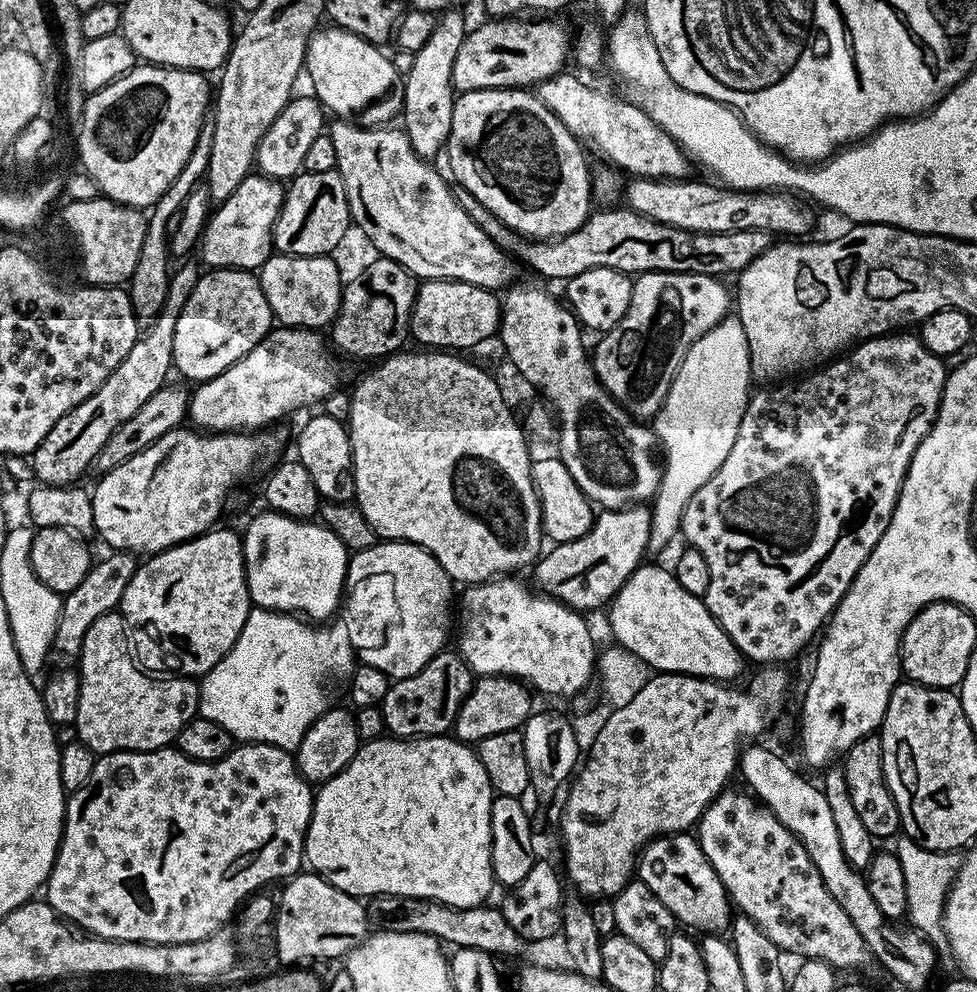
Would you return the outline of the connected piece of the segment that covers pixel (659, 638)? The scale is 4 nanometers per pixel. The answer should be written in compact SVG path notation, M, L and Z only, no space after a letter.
M641 563L635 574L623 584L618 594L612 599L608 612L608 624L612 627L612 636L619 647L637 655L642 662L649 665L657 673L677 672L683 676L701 676L704 680L717 682L735 681L735 676L746 665L734 642L722 630L722 626L710 614L701 597L690 594L690 590L682 590L676 580L675 571L659 568L656 564Z

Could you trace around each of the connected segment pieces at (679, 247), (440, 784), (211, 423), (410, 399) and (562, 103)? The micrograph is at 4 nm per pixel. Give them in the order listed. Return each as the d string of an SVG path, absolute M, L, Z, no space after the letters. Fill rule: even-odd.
M457 187L455 194L462 210L466 210L466 214L470 214L470 218L474 218L474 222L478 222L480 229L498 247L512 254L517 252L538 275L545 276L548 280L560 280L559 282L567 282L570 278L582 274L582 270L594 270L595 268L609 268L629 274L689 272L690 274L710 274L717 278L735 277L746 266L750 266L750 262L754 262L754 258L758 258L758 254L771 248L774 243L772 233L764 232L762 229L734 230L726 233L688 232L686 229L678 229L674 226L662 225L658 221L652 221L650 218L641 216L624 206L608 206L600 210L604 212L593 211L589 215L588 221L581 228L555 240L533 240L507 228L493 212L486 210L486 206L479 204L465 188Z
M451 735L421 736L419 738L381 738L361 743L355 758L334 778L319 785L312 801L312 817L304 835L304 860L316 875L328 880L338 890L357 898L371 898L382 894L417 896L423 900L437 900L452 908L473 908L487 901L488 891L494 888L492 875L492 835L490 810L494 793L482 762L469 745L460 743Z
M273 327L234 366L195 385L196 392L194 388L188 401L187 419L208 434L251 432L267 429L287 412L326 399L340 384L341 361L330 351L325 337L323 340L320 336L323 335L319 331L310 328Z
M401 350L401 351L399 351L399 352L393 352L393 353L392 353L392 355L391 355L391 356L385 356L385 357L384 357L384 359L383 359L383 360L381 360L381 361L379 361L379 363L377 363L377 364L376 364L376 365L375 365L375 366L372 366L372 367L369 367L369 368L372 368L372 369L370 369L370 370L369 370L369 372L368 372L368 373L366 373L366 374L365 374L365 376L364 376L364 377L362 377L362 378L361 378L361 380L360 380L360 381L358 381L358 382L357 382L357 384L356 384L356 389L354 389L354 390L353 390L353 392L352 392L352 401L350 401L350 402L349 402L349 404L348 404L348 416L347 416L347 415L346 415L346 427L347 427L347 429L348 429L348 437L349 437L349 438L350 438L350 442L351 442L351 443L352 443L352 473L353 473L353 474L354 474L354 482L355 482L355 483L356 483L356 498L355 498L355 501L354 501L354 503L355 503L355 505L356 505L356 507L357 507L357 508L360 508L360 509L361 509L361 510L362 510L362 514L363 514L363 515L364 515L364 517L365 517L365 518L366 518L366 522L370 522L370 526L371 526L371 527L372 527L372 529L373 529L373 530L374 530L374 531L376 531L376 535L377 535L377 537L379 537L379 539L380 539L380 540L381 540L381 541L404 541L404 542L406 542L406 543L412 543L412 544L416 544L416 545L417 545L417 546L419 546L419 547L422 547L422 548L424 548L424 549L425 549L425 550L426 550L426 551L428 551L428 552L429 552L429 553L430 553L430 555L432 555L432 556L433 556L433 558L434 558L434 559L436 559L436 560L437 560L437 562L438 562L438 563L440 563L440 564L441 564L441 566L442 566L442 568L443 568L443 570L445 570L445 572L446 572L446 574L447 574L447 575L448 575L448 576L450 576L450 577L451 577L451 578L452 578L452 580L453 580L453 581L456 581L456 582L459 582L459 580L461 580L461 582L462 582L462 583L461 583L461 585L464 585L464 586L469 586L469 585L474 585L474 584L483 584L483 582L485 582L485 581L489 581L489 580L495 580L495 579L496 579L496 578L497 578L497 577L507 577L507 576L508 576L508 575L509 575L509 574L516 574L516 573L519 573L519 572L518 572L518 570L519 570L519 568L524 568L524 567L526 567L526 566L527 566L527 564L528 564L528 567L529 567L529 566L532 566L532 565L535 565L535 563L536 563L536 561L537 561L537 559L538 559L538 557L539 557L539 556L540 556L540 555L541 555L541 552L542 552L542 547L541 547L541 548L540 548L540 543L542 543L542 542L543 542L543 543L545 543L545 540L546 540L546 537L545 537L545 534L544 534L544 527L543 527L543 526L542 526L542 510L541 510L541 509L540 509L540 503L539 503L539 502L538 502L538 494L537 494L537 493L536 493L536 491L535 491L535 490L534 490L534 482L533 482L533 481L532 481L532 460L531 460L531 458L529 458L529 456L528 456L528 445L529 445L529 441L528 441L528 440L527 440L527 439L526 439L526 437L525 437L525 438L524 438L524 432L525 432L525 429L524 429L524 428L523 428L523 427L522 427L522 424L521 424L521 428L522 428L522 429L520 429L520 424L519 424L519 422L518 422L518 421L516 421L516 416L515 416L515 414L514 414L514 413L512 413L512 412L511 412L511 410L513 410L513 409L512 409L512 408L511 408L511 407L510 407L510 404L509 404L509 403L508 403L508 402L507 402L507 401L505 401L505 400L504 400L504 398L503 398L503 394L502 394L502 390L501 390L501 389L500 389L500 388L499 388L499 386L498 386L498 385L497 385L497 384L496 384L496 376L495 376L495 375L493 375L493 373L492 373L492 372L490 372L490 373L488 373L488 372L483 372L483 370L482 370L482 369L480 369L480 368L479 368L479 366L478 366L478 365L480 365L480 364L479 364L479 363L476 363L476 362L473 362L473 363L474 363L474 364L471 364L471 362L470 362L470 361L468 361L468 360L463 360L463 358L462 358L462 357L460 357L460 356L463 356L463 355L460 355L460 354L453 354L453 353L452 353L452 352L451 352L451 351L448 351L448 350L416 350L416 351L420 351L420 352L408 352L408 351L409 351L409 350Z
M565 70L542 81L535 85L534 91L581 145L592 147L604 159L601 161L615 166L621 173L629 172L628 176L632 178L683 181L689 175L690 161L678 141L670 138L670 134L659 128L637 104L619 95L610 96L598 88L591 88L578 77L571 76L570 72Z

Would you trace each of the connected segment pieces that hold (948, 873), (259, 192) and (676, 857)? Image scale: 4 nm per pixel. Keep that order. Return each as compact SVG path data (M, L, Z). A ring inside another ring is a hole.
M901 835L896 842L894 853L898 862L902 862L902 878L906 878L906 906L908 907L906 920L912 923L909 925L925 940L929 940L933 948L947 949L948 939L944 933L944 903L948 900L948 891L952 889L960 869L961 853L926 850L906 835Z
M248 175L236 190L215 205L208 224L200 236L198 260L209 269L243 268L258 270L273 255L272 231L284 205L285 189L271 176Z
M678 832L651 840L638 856L638 880L656 895L658 902L662 902L681 925L689 924L684 925L689 929L701 928L704 934L729 931L734 919L734 905L706 854L702 854L695 835Z

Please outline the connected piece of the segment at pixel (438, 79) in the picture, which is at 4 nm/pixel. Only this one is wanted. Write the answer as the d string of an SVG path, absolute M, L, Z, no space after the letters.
M448 10L437 19L434 34L430 34L426 46L415 52L414 66L410 74L403 77L404 106L402 109L402 130L410 138L410 146L422 159L435 161L435 156L445 151L452 125L456 96L452 86L454 57L466 35L464 16L460 10Z

